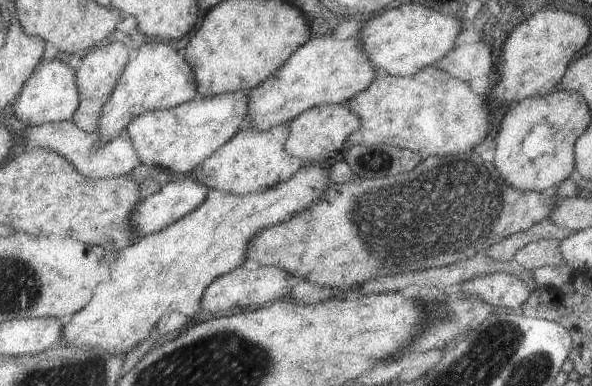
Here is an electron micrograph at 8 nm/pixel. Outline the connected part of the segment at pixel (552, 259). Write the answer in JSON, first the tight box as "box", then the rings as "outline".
{"box":[513,240,563,272],"outline":[[[535,240],[515,251],[513,261],[528,272],[545,266],[563,265],[563,257],[559,251],[559,242],[552,240]]]}

